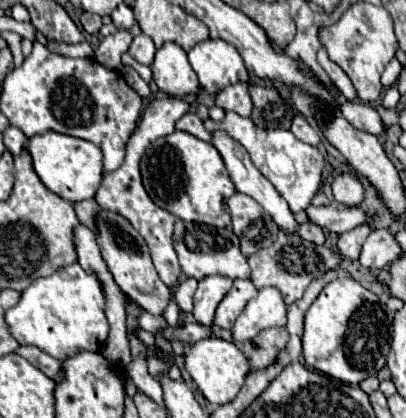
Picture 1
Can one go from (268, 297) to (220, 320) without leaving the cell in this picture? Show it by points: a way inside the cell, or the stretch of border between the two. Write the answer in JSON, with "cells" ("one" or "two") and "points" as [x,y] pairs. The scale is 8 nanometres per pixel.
{"cells":"two","points":[[230,330],[235,320],[245,309],[245,306],[253,298],[257,297],[258,291]]}

